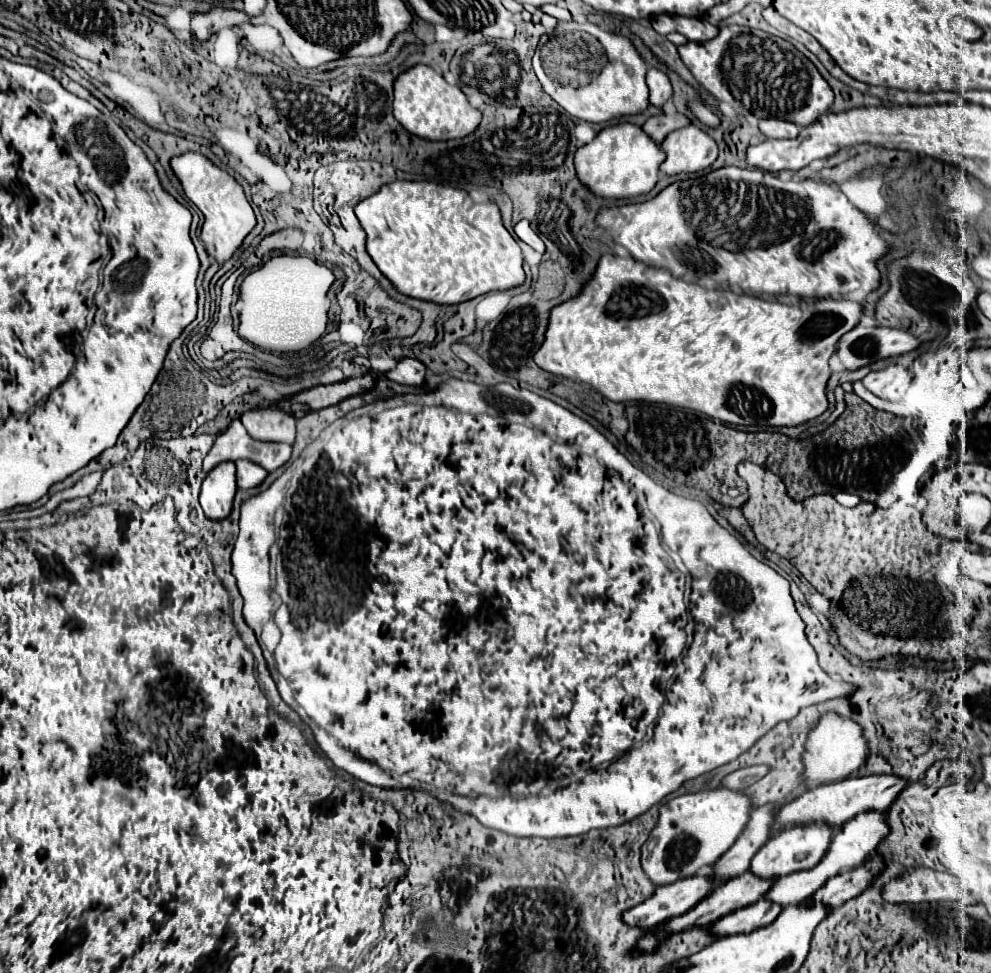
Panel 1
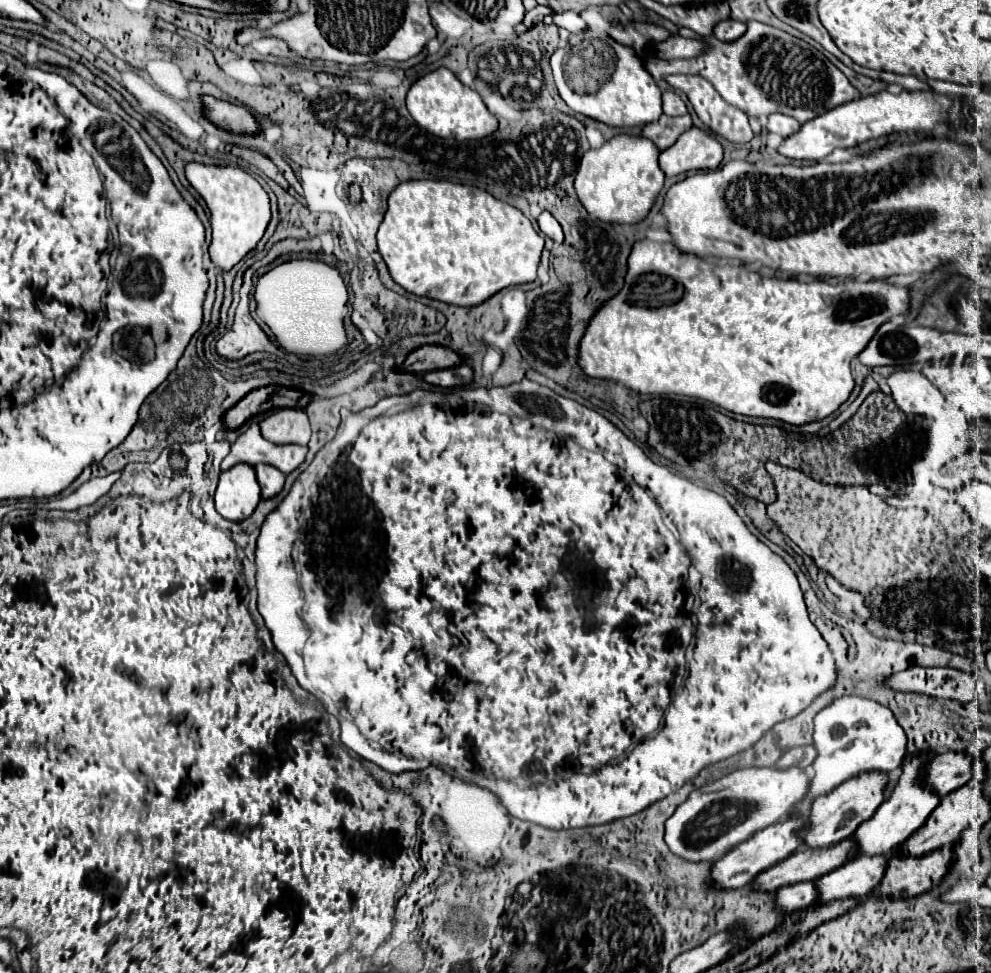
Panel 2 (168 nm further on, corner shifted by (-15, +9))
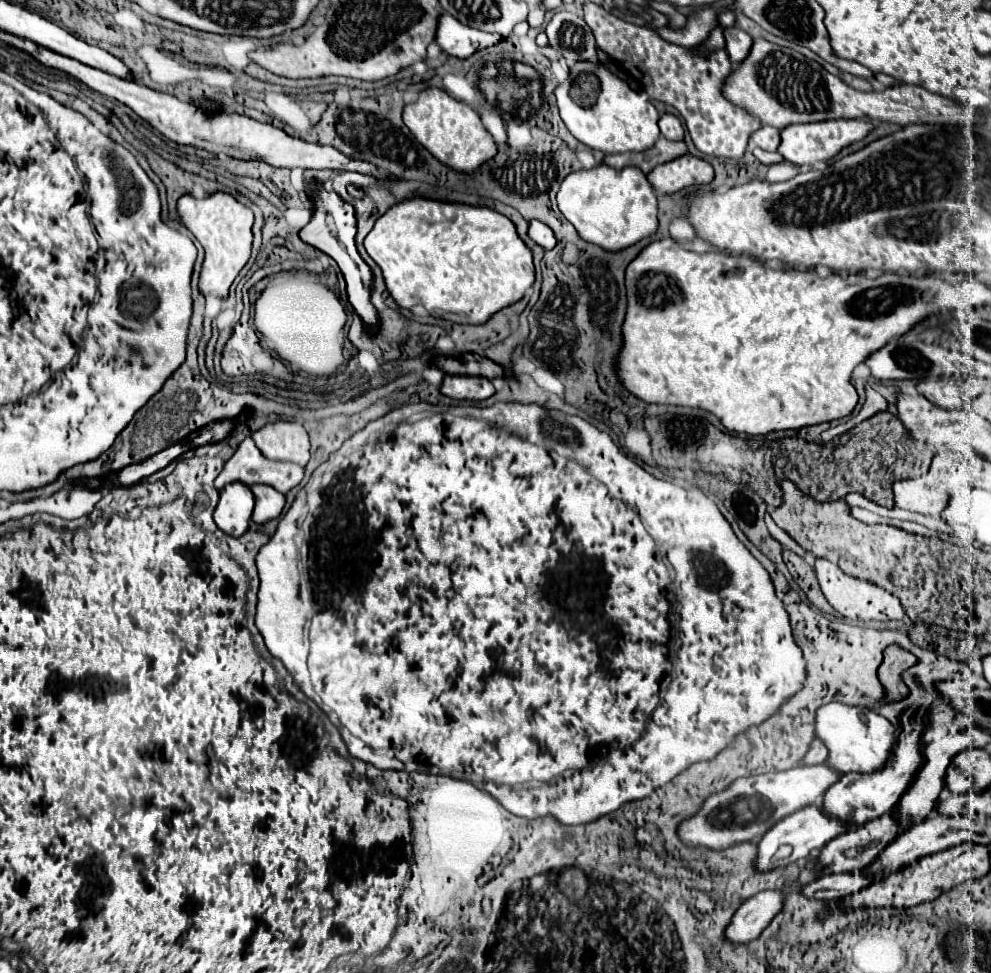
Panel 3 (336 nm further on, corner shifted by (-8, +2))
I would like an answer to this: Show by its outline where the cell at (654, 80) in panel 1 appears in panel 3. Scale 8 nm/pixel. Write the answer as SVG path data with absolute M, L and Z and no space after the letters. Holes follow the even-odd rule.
M663 114L663 118L659 120L659 128L667 140L683 140L683 126L673 114Z

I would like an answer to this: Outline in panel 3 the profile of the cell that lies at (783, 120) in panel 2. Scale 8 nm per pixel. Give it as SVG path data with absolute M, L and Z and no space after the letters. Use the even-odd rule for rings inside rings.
M761 126L759 130L755 130L749 136L749 140L751 140L753 146L759 146L761 150L769 150L769 152L775 152L777 150L777 144L781 142L779 130L773 128L773 126Z

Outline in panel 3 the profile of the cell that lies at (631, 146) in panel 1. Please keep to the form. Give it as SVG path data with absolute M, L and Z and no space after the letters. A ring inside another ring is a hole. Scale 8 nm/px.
M599 164L593 170L577 170L561 182L557 206L575 226L577 234L607 252L625 250L657 232L657 198L643 172L627 166L623 170Z

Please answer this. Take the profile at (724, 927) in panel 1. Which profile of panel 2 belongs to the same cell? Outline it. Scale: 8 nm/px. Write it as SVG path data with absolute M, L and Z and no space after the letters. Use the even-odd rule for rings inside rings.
M812 881L788 885L784 889L778 889L774 905L782 915L790 915L798 909L806 909L806 905L816 901L816 889Z

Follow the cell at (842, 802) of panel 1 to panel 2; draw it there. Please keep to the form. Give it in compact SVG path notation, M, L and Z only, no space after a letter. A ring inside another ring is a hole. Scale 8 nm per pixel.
M968 753L934 755L924 767L924 785L944 797L972 777L972 763L974 757Z

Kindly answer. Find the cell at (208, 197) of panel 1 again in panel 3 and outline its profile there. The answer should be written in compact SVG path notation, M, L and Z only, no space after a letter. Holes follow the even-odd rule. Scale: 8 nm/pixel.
M215 192L205 200L197 200L191 194L185 194L177 202L177 214L181 224L201 242L205 250L205 260L201 268L199 278L199 290L203 296L215 296L215 298L227 298L229 288L241 268L247 264L251 256L251 244L253 244L253 212L239 204L231 194Z

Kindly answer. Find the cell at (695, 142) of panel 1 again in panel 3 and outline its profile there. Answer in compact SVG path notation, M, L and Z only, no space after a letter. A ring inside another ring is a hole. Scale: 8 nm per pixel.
M683 156L661 168L655 168L647 176L649 184L663 194L677 194L683 188L691 188L697 184L711 184L713 182L713 168L695 156Z

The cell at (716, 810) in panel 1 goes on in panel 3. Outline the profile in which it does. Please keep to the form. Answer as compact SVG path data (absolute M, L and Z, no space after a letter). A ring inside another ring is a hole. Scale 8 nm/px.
M803 764L785 772L769 772L761 776L749 776L745 780L735 780L721 794L709 796L701 812L681 824L679 836L687 846L707 846L711 850L723 850L745 840L757 840L785 816L805 806L821 804L823 794L839 780L839 776L841 774L827 764Z

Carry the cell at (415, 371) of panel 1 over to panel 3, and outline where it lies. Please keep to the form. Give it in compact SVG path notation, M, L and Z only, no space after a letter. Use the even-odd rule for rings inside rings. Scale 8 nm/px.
M447 376L441 386L441 394L453 398L453 400L487 400L495 394L495 388L491 380L477 376Z

